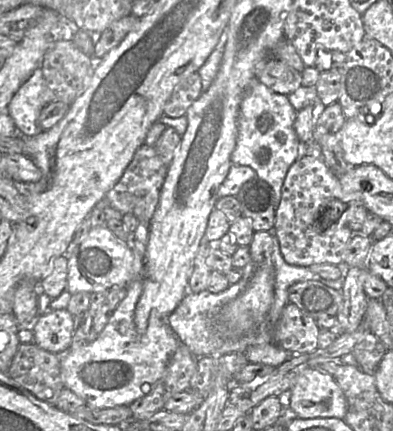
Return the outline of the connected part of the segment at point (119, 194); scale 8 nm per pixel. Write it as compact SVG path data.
M141 145L135 152L131 162L114 187L107 192L110 207L125 215L133 214L139 221L150 222L160 199L168 166L161 160L154 146Z

